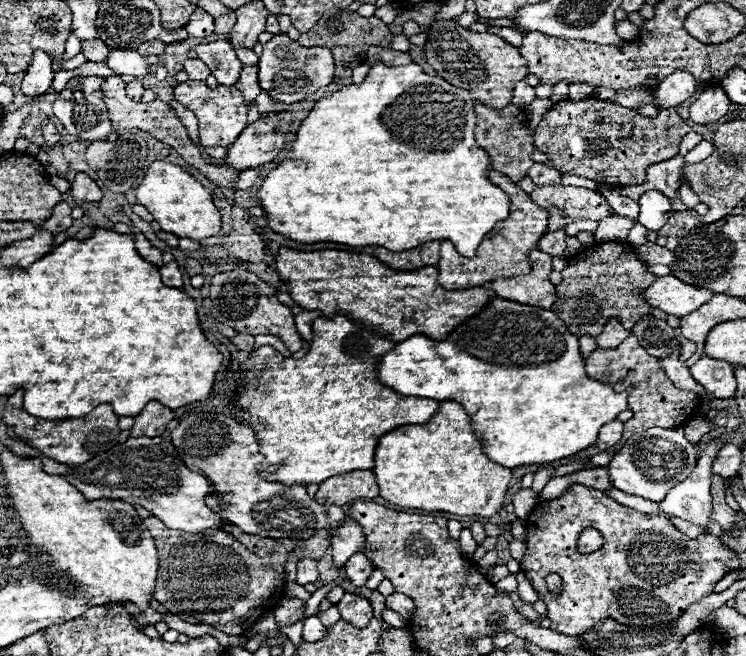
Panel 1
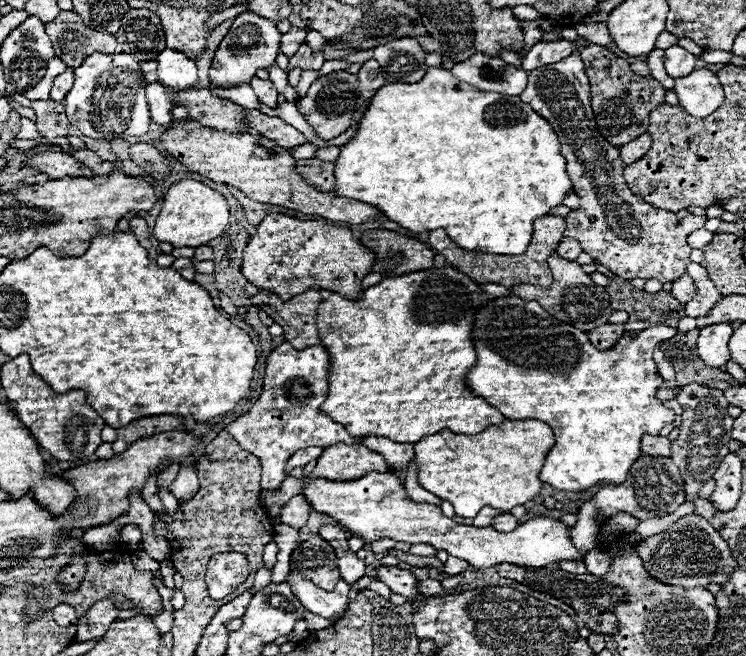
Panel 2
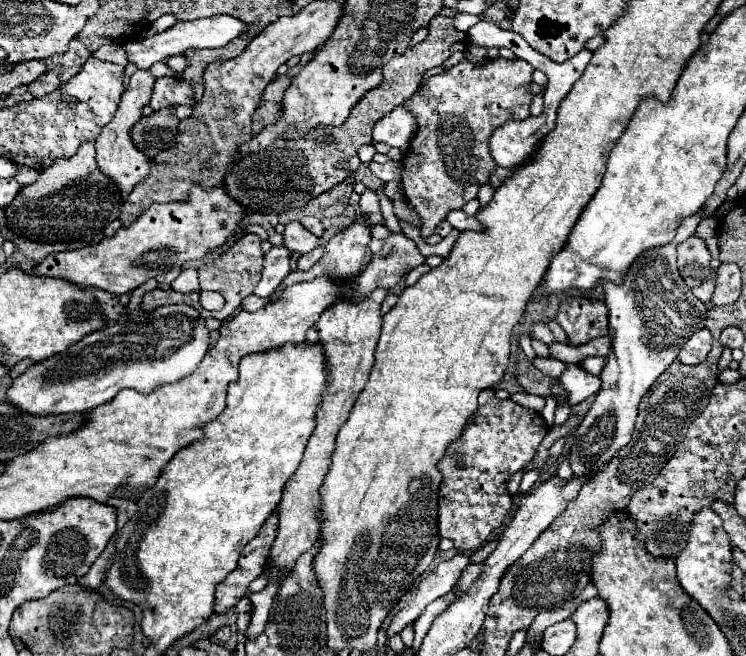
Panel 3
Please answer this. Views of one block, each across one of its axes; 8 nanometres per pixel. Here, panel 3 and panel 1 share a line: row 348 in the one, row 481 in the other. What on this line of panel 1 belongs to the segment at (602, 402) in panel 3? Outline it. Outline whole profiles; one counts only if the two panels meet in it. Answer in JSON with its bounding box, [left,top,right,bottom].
[608,428,698,502]

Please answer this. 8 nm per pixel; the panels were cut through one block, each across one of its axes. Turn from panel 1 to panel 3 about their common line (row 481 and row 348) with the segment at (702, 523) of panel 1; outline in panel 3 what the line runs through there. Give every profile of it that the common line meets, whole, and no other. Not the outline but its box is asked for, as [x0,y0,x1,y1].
[678,328,712,364]

